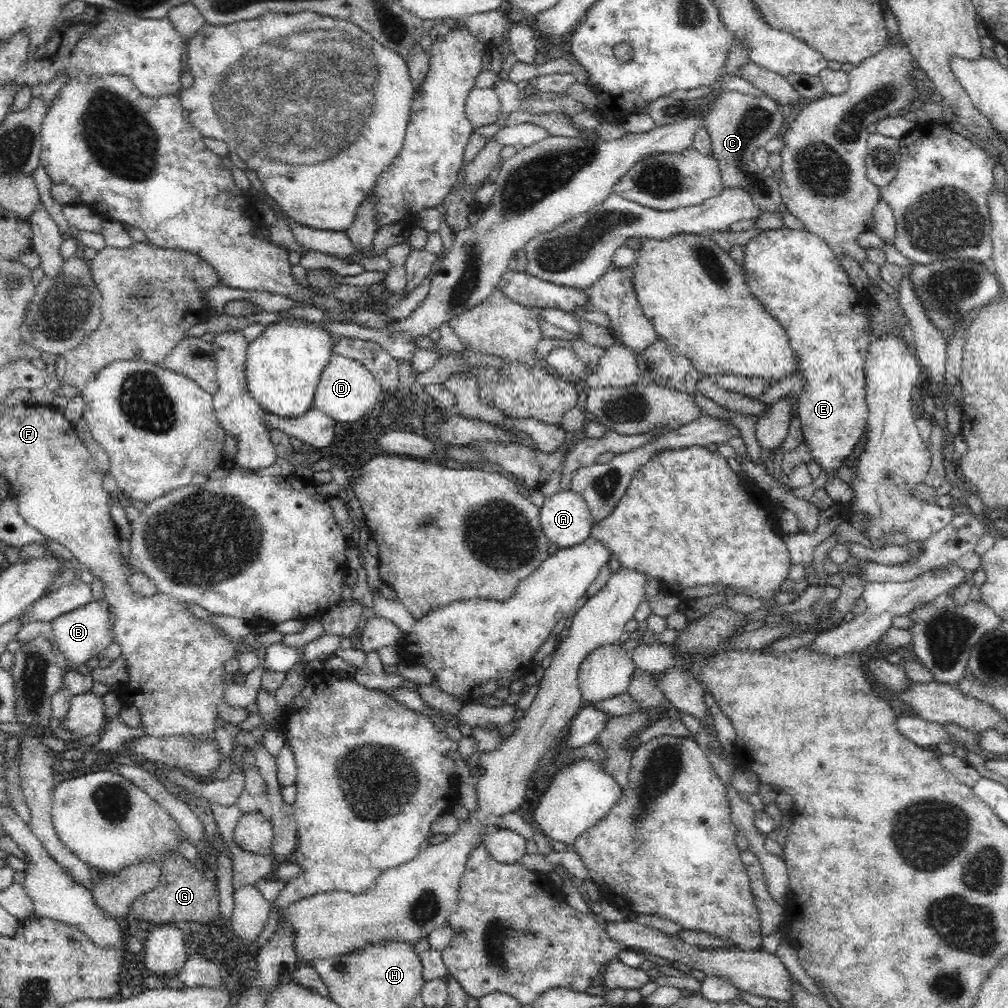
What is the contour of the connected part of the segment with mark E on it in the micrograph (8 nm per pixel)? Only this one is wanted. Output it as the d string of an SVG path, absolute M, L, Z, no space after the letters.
M782 226L759 232L744 248L744 262L740 266L750 293L762 302L762 306L788 335L797 367L805 382L796 399L796 416L800 417L804 439L810 446L810 458L822 467L829 478L835 478L834 472L844 467L867 428L869 408L865 389L865 356L873 340L879 337L873 334L881 333L873 332L869 293L858 292L851 285L847 271L824 239L801 227L789 229Z

